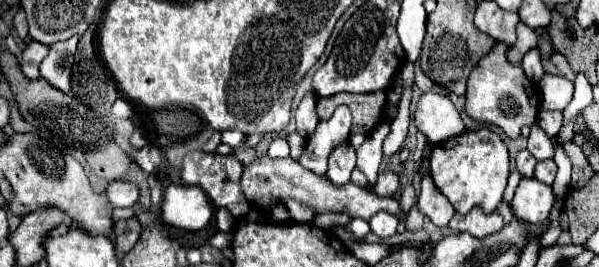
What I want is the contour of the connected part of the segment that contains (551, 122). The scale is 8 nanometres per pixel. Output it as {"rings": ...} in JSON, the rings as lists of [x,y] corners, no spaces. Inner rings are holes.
{"rings":[[[540,111],[536,123],[544,129],[544,133],[548,137],[558,135],[560,127],[562,127],[562,113],[560,111]]]}

